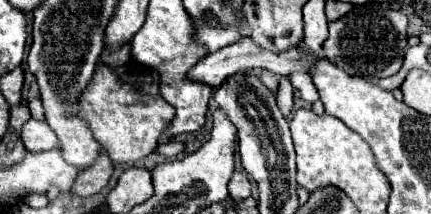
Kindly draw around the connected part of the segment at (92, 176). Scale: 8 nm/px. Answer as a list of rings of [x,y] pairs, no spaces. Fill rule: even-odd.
[[[101,151],[95,165],[77,175],[77,181],[73,183],[71,193],[81,195],[81,197],[91,197],[91,195],[99,193],[109,183],[111,175],[113,175],[113,163],[111,163],[109,155],[105,151]]]

